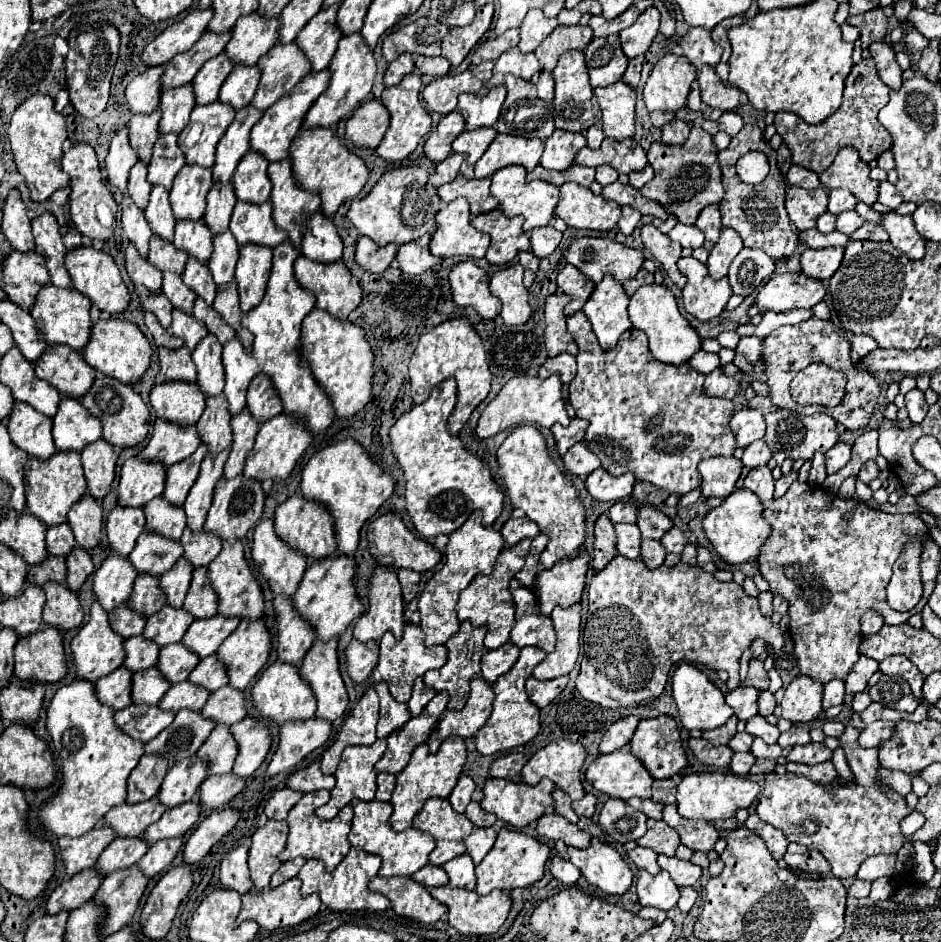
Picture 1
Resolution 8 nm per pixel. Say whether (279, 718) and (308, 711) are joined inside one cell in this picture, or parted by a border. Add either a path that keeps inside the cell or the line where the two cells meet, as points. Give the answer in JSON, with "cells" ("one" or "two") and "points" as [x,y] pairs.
{"cells":"one","points":[[293,712]]}

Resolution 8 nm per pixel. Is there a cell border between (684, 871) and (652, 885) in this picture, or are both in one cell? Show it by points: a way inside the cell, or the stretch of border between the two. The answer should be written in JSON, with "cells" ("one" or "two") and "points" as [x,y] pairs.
{"cells":"two","points":[[661,870],[665,870],[670,875],[670,878],[672,878],[672,880],[674,881],[674,884],[676,884],[676,886],[679,886],[680,889]]}

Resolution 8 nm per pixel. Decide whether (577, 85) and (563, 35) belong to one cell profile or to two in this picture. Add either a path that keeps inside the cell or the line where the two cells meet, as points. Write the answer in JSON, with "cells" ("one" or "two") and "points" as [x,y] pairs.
{"cells":"two","points":[[551,73],[558,65],[558,60],[564,52],[573,49],[583,51]]}

